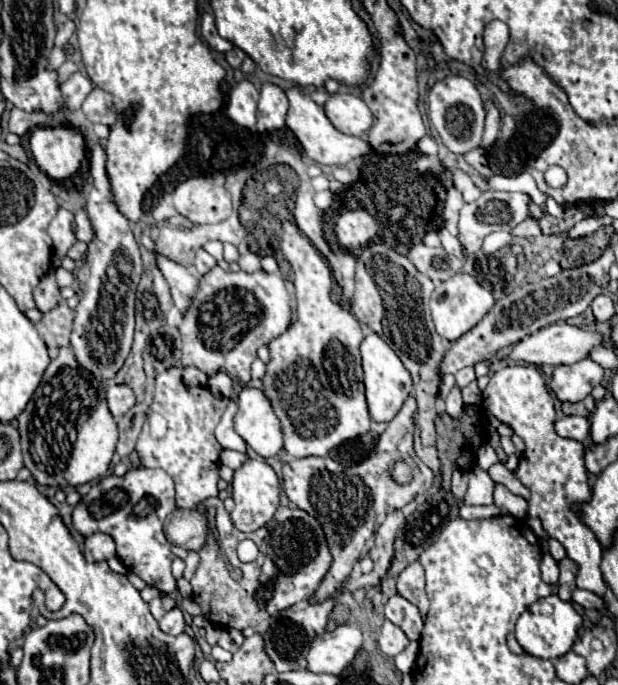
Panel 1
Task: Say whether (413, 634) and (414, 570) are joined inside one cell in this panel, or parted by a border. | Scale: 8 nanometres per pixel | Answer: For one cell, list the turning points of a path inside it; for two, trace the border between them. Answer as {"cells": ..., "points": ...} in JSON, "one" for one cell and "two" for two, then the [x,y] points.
{"cells":"two","points":[[399,593],[407,601],[416,605],[421,612],[422,618],[424,618]]}

